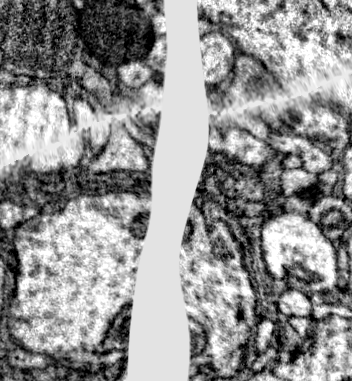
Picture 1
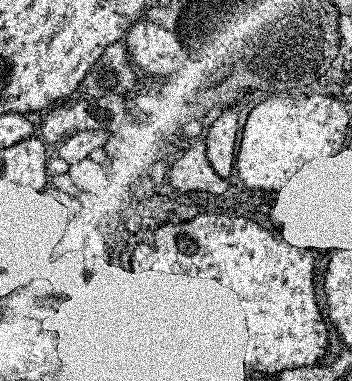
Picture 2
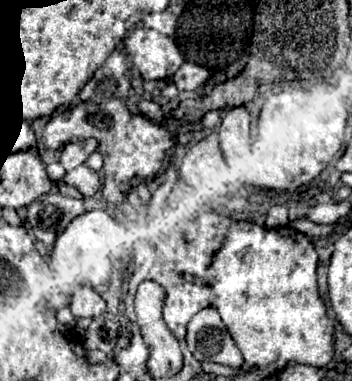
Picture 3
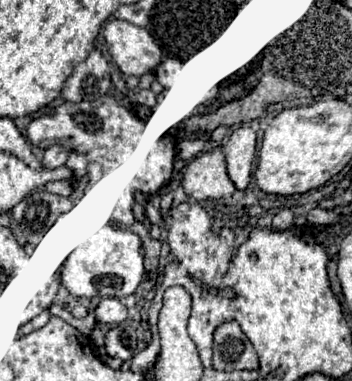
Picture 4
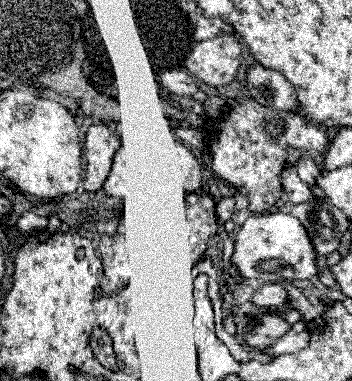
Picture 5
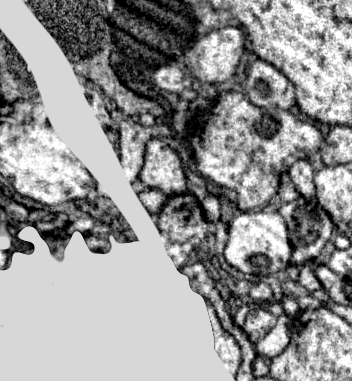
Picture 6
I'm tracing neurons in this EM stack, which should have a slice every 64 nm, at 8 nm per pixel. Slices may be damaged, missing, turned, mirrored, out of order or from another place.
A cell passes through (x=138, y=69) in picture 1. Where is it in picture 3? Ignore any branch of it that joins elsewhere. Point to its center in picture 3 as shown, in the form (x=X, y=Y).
(x=189, y=77)

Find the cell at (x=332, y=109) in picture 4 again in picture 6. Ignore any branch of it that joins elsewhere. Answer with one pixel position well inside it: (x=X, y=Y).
(x=34, y=150)

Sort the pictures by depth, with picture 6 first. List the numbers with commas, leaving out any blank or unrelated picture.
6, 5, 4, 3, 2, 1

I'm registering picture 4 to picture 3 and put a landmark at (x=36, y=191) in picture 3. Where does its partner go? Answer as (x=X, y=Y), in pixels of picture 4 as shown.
(x=20, y=187)

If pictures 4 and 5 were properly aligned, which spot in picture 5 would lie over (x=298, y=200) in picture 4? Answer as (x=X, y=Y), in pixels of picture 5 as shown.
(x=39, y=200)

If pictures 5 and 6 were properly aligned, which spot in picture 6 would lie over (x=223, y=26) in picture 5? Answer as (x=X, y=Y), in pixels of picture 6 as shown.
(x=230, y=17)

